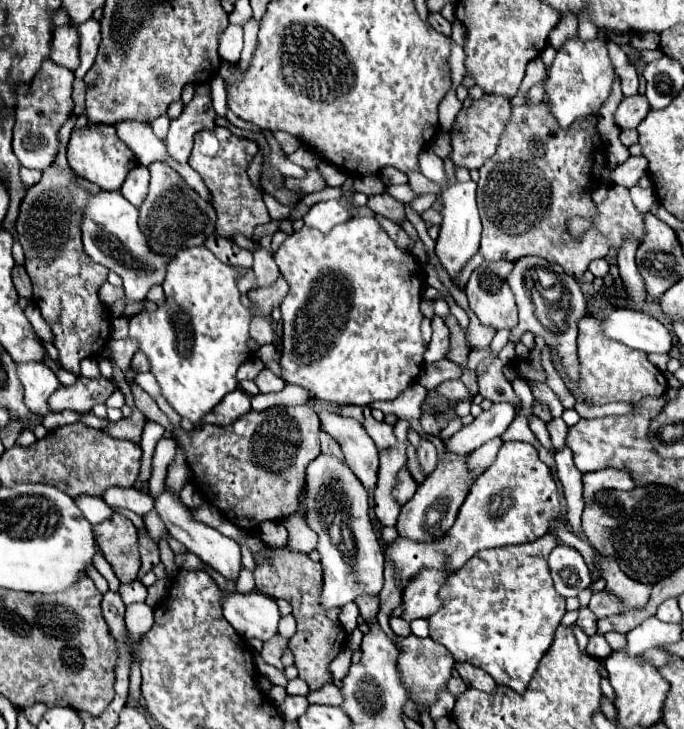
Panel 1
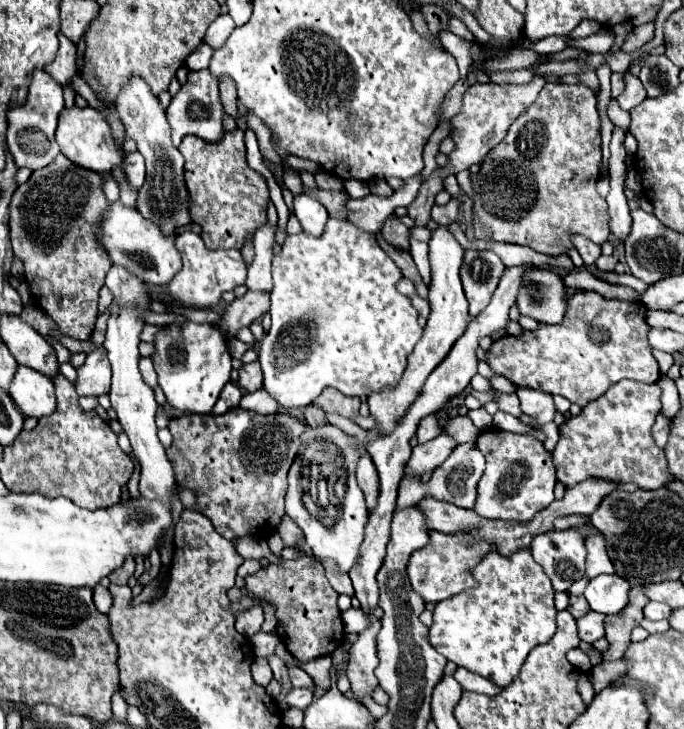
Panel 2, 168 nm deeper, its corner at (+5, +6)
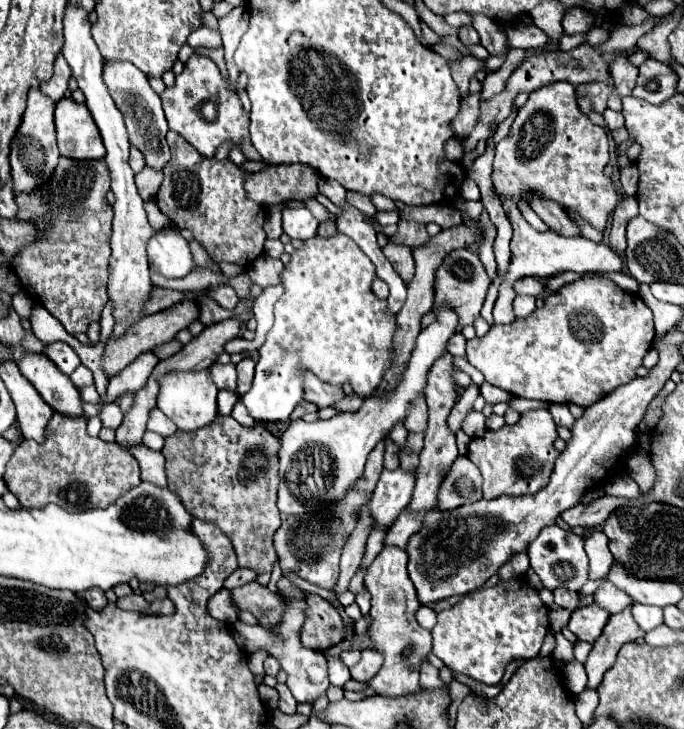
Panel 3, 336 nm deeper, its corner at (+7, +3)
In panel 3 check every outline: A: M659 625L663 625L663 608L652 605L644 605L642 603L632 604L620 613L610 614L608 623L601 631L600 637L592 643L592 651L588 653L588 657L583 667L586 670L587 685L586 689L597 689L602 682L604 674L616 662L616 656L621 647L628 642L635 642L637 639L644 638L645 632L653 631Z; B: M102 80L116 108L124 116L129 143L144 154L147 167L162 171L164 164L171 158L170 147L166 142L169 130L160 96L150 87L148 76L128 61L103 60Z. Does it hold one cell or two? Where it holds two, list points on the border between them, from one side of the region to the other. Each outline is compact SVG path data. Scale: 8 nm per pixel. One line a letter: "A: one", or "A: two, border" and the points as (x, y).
A: two, border (631, 607), (631, 617), (645, 631)
B: one

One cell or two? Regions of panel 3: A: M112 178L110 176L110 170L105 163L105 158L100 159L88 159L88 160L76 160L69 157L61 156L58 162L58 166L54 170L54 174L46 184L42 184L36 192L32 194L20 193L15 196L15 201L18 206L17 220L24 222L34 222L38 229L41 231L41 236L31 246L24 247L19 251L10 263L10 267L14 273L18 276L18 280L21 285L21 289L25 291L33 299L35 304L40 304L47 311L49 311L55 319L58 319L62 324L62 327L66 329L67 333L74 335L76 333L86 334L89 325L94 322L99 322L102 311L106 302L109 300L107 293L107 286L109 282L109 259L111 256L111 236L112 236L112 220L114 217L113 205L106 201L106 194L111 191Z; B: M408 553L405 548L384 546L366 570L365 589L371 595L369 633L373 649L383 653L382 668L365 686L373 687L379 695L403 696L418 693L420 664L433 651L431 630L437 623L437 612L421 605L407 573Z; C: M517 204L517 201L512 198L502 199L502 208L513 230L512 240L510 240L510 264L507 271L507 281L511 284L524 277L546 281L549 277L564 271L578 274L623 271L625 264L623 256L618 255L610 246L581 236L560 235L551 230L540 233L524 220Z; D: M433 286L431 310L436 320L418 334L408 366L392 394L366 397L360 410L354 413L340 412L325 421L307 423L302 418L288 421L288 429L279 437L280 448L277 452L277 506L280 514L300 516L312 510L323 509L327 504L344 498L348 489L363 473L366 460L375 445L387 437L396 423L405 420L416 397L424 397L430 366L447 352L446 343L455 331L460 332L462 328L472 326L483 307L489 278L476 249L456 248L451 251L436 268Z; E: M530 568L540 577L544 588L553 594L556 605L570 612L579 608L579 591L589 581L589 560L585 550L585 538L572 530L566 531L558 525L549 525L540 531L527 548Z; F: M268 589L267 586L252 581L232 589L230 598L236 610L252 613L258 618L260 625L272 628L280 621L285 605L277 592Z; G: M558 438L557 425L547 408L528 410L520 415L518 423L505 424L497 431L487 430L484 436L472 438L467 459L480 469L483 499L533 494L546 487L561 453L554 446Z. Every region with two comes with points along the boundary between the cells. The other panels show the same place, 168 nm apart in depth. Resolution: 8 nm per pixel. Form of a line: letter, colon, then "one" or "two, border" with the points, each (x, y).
A: one
B: two, border (421, 605), (414, 613), (415, 620), (421, 626), (430, 630)
C: one
D: two, border (432, 310), (441, 305), (448, 305), (457, 318), (456, 330)
E: two, border (550, 591), (559, 586), (578, 592)
F: one
G: one

